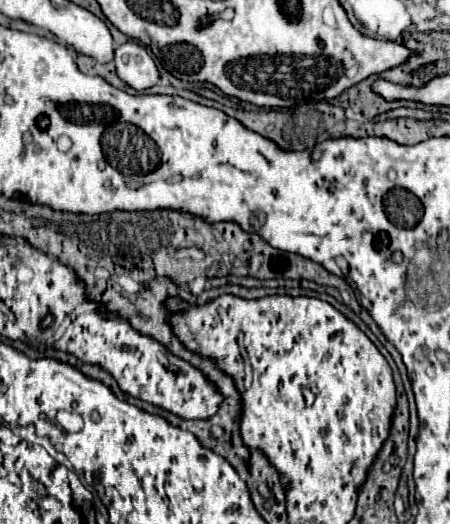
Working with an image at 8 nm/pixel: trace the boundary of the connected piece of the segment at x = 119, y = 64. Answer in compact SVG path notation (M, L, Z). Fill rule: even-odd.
M133 40L115 48L113 62L117 68L117 76L135 90L151 88L159 80L159 72L153 58L141 44Z

